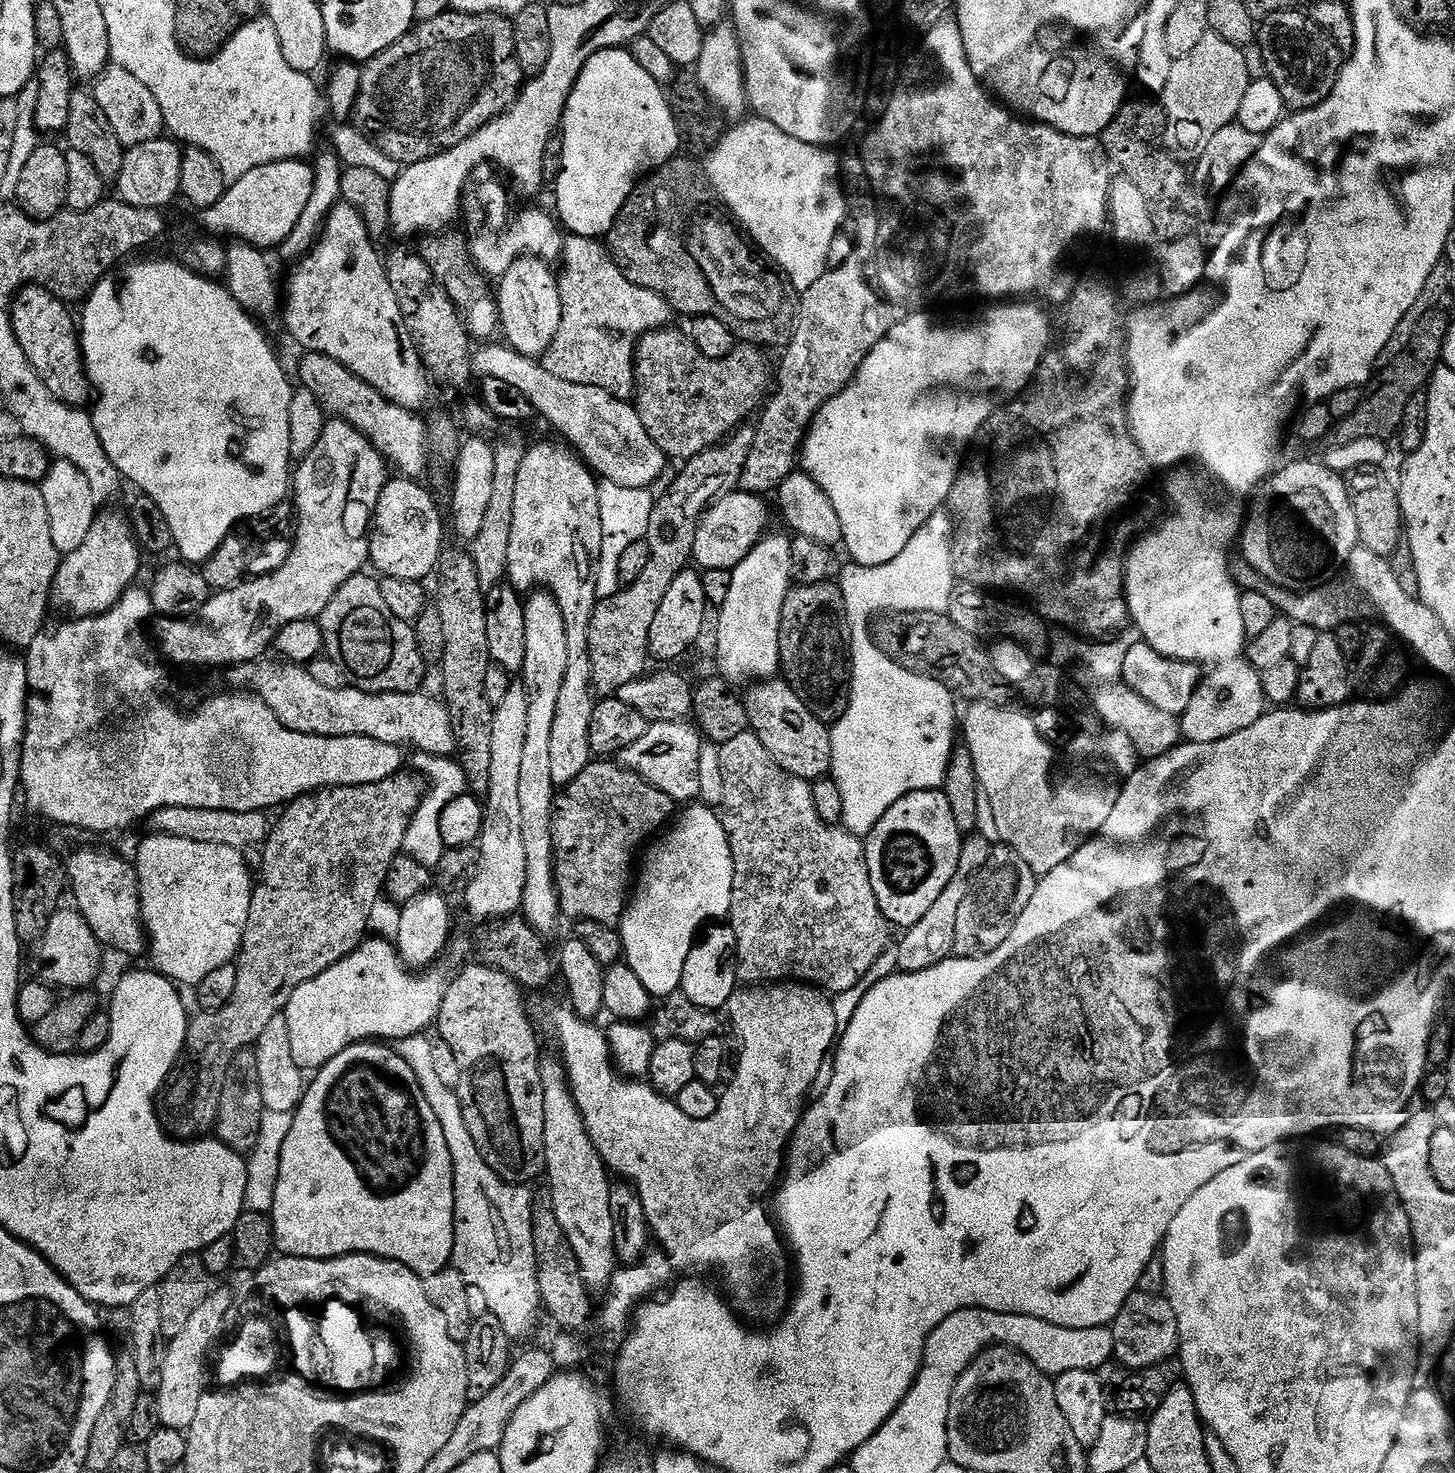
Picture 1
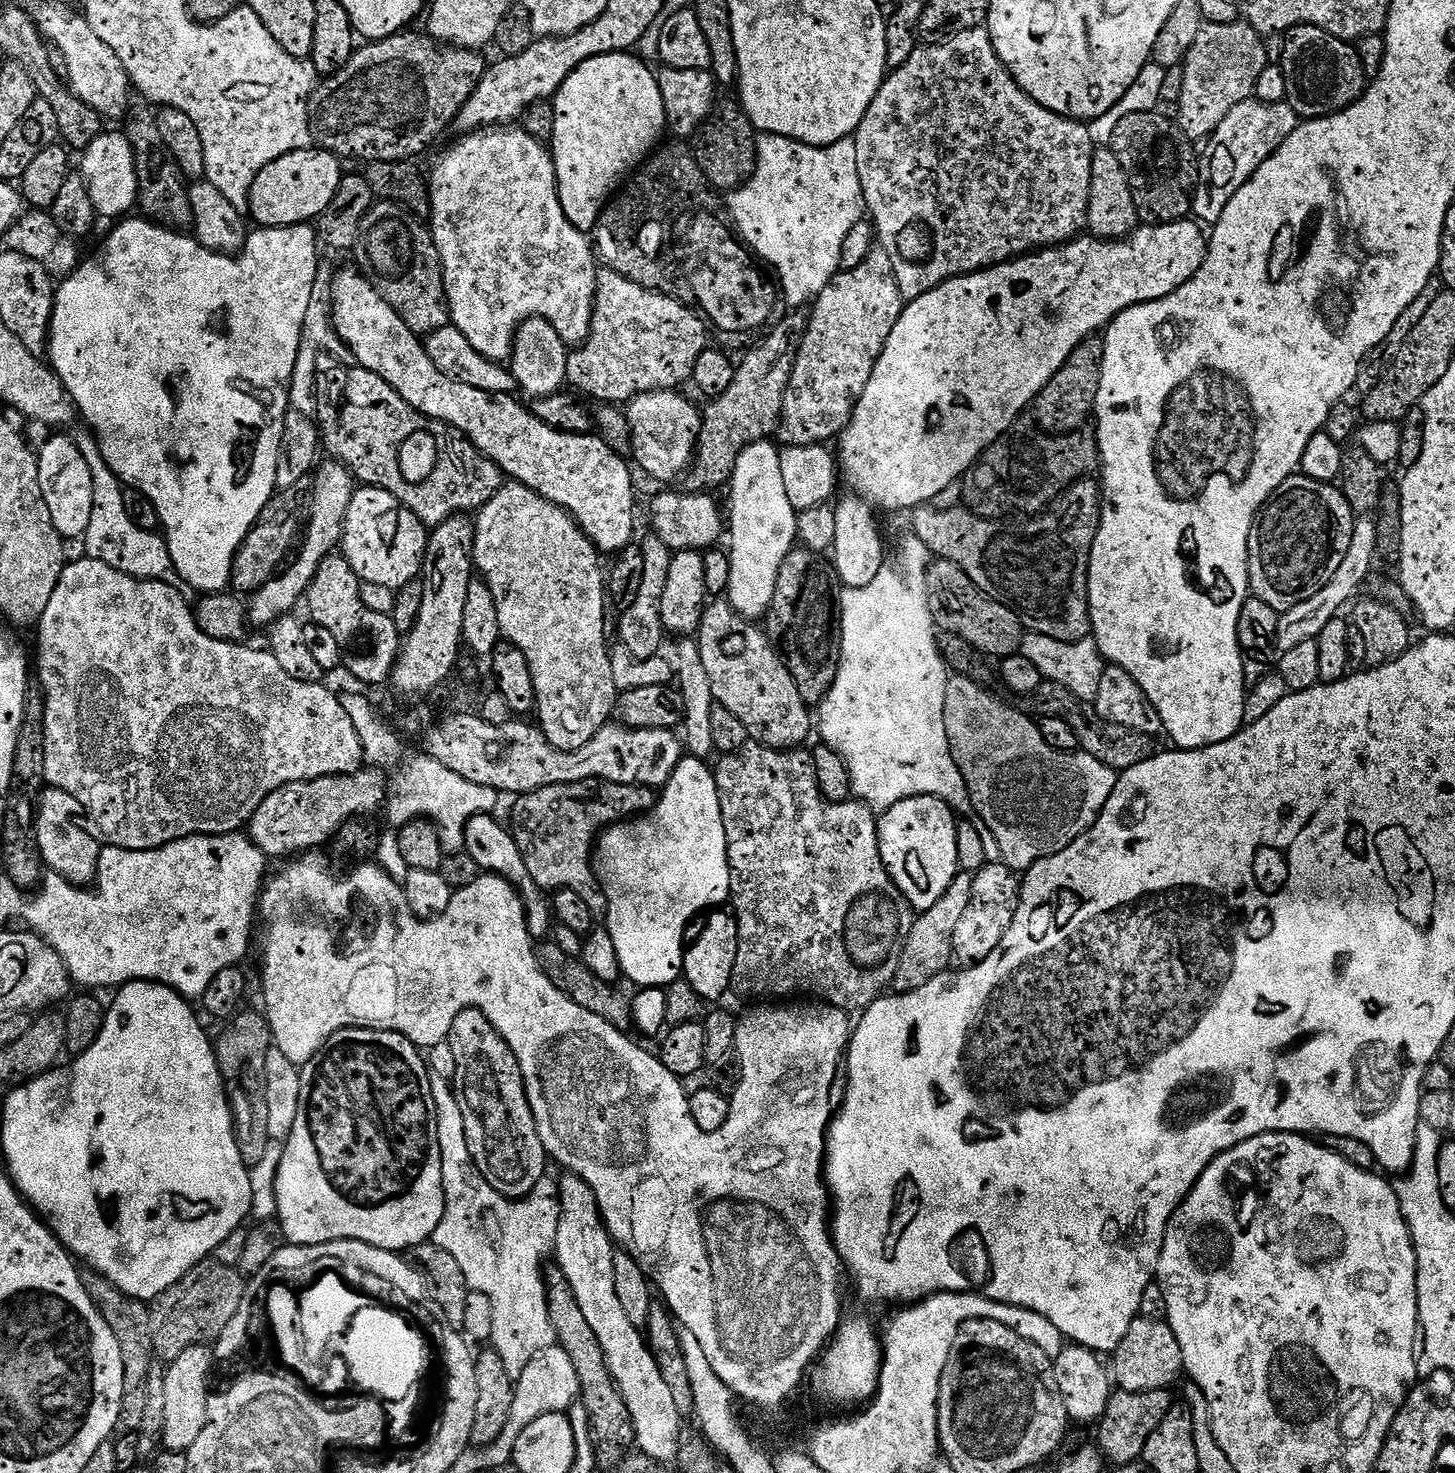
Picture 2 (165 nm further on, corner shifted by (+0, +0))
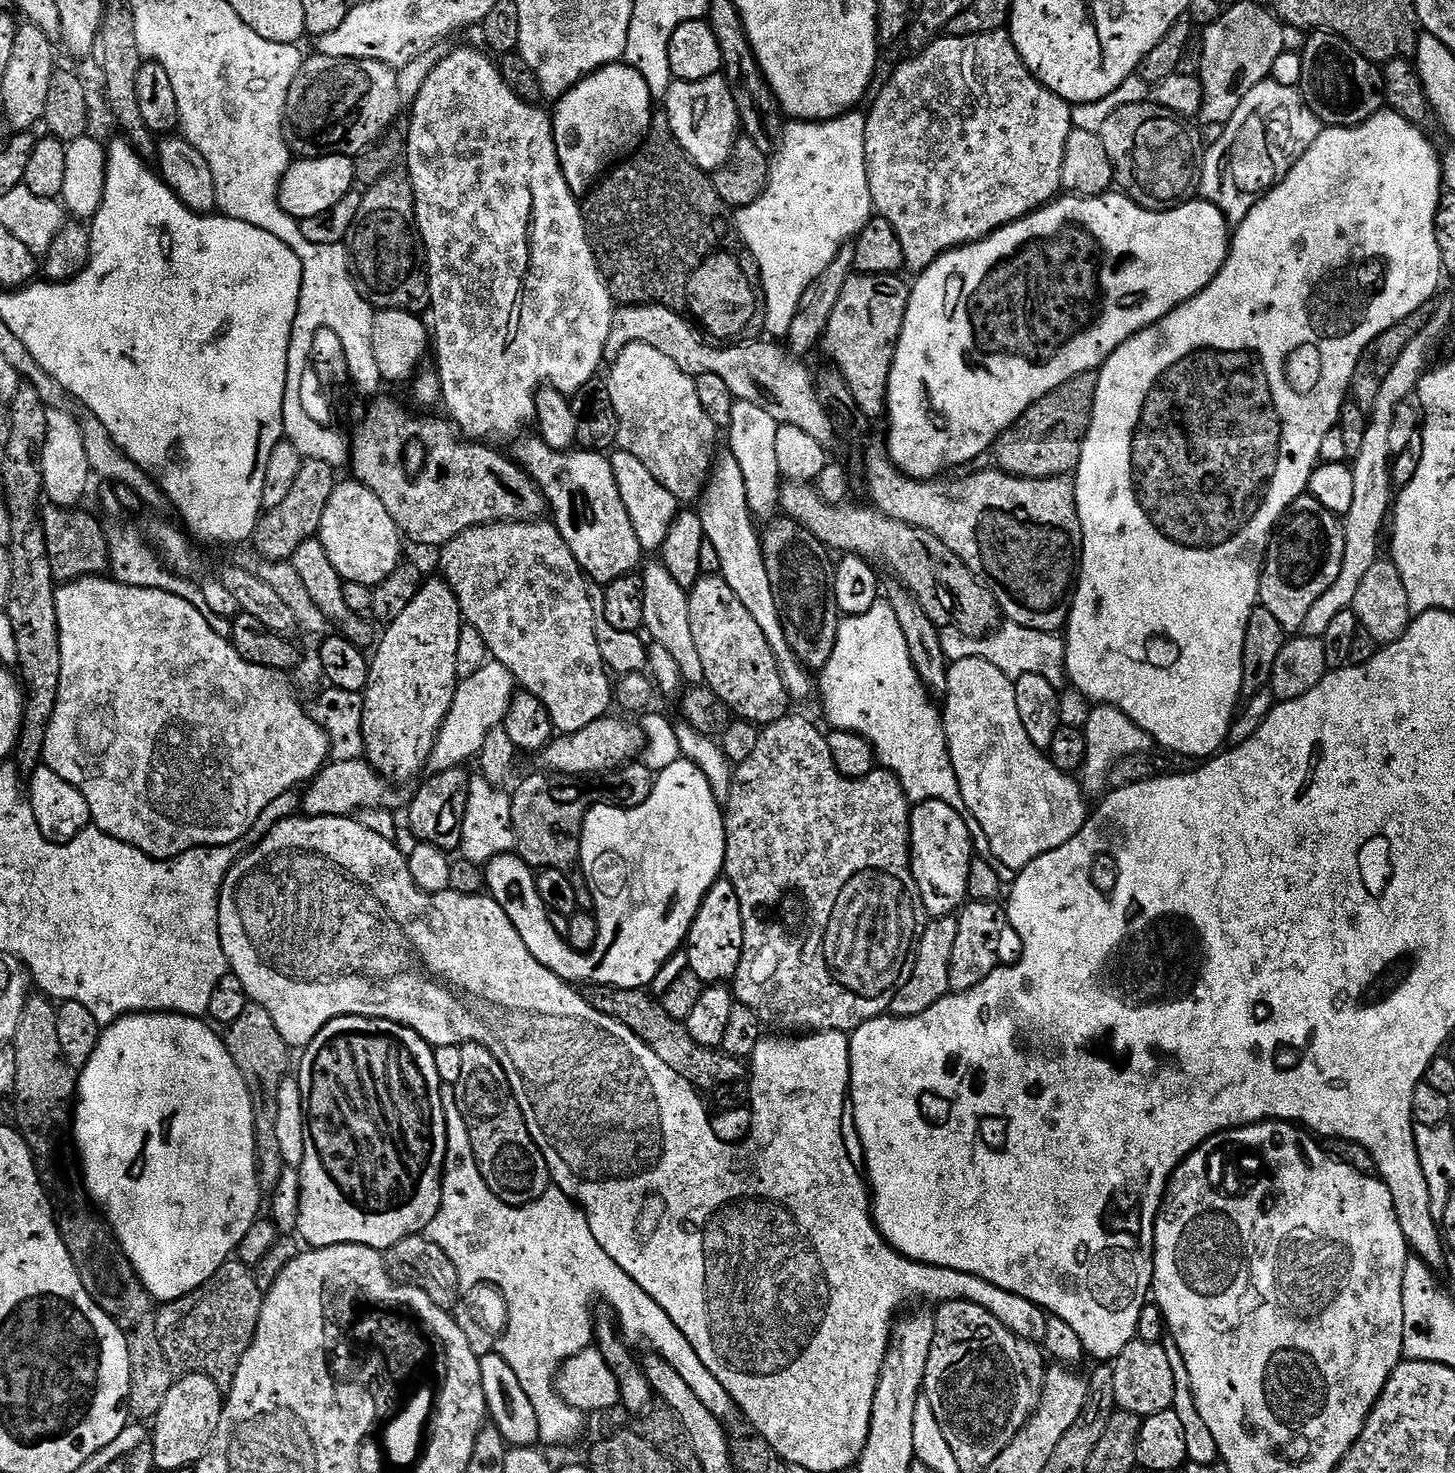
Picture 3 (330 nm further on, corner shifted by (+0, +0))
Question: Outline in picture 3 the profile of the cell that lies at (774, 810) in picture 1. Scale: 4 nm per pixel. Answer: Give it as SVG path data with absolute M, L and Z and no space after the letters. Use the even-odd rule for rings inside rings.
M789 714L775 720L773 724L767 725L761 731L758 738L758 746L750 753L750 758L746 758L746 762L735 765L732 773L732 789L726 801L726 815L724 818L724 829L726 830L726 858L724 859L723 875L734 886L734 890L738 894L738 902L742 906L742 934L744 935L744 949L742 950L742 958L738 962L738 970L734 977L734 996L739 1003L750 1006L750 1010L754 1010L754 1014L760 1019L761 1025L768 1026L773 1024L776 1030L803 1030L805 1033L814 1032L855 1032L858 1026L862 1026L866 1022L870 1022L874 1018L885 1015L891 1009L894 1002L894 994L898 994L898 990L902 986L906 986L906 982L910 978L910 970L914 970L914 958L916 957L916 942L920 939L922 931L922 905L920 903L920 895L916 889L916 883L912 877L912 862L910 859L910 845L908 843L908 817L910 815L910 801L908 796L902 790L902 786L898 782L898 778L893 772L877 770L870 773L866 778L861 780L851 780L842 774L838 774L838 770L834 766L834 758L830 758L830 746L828 745L828 737L822 731L819 732L810 721L804 716L795 716Z

